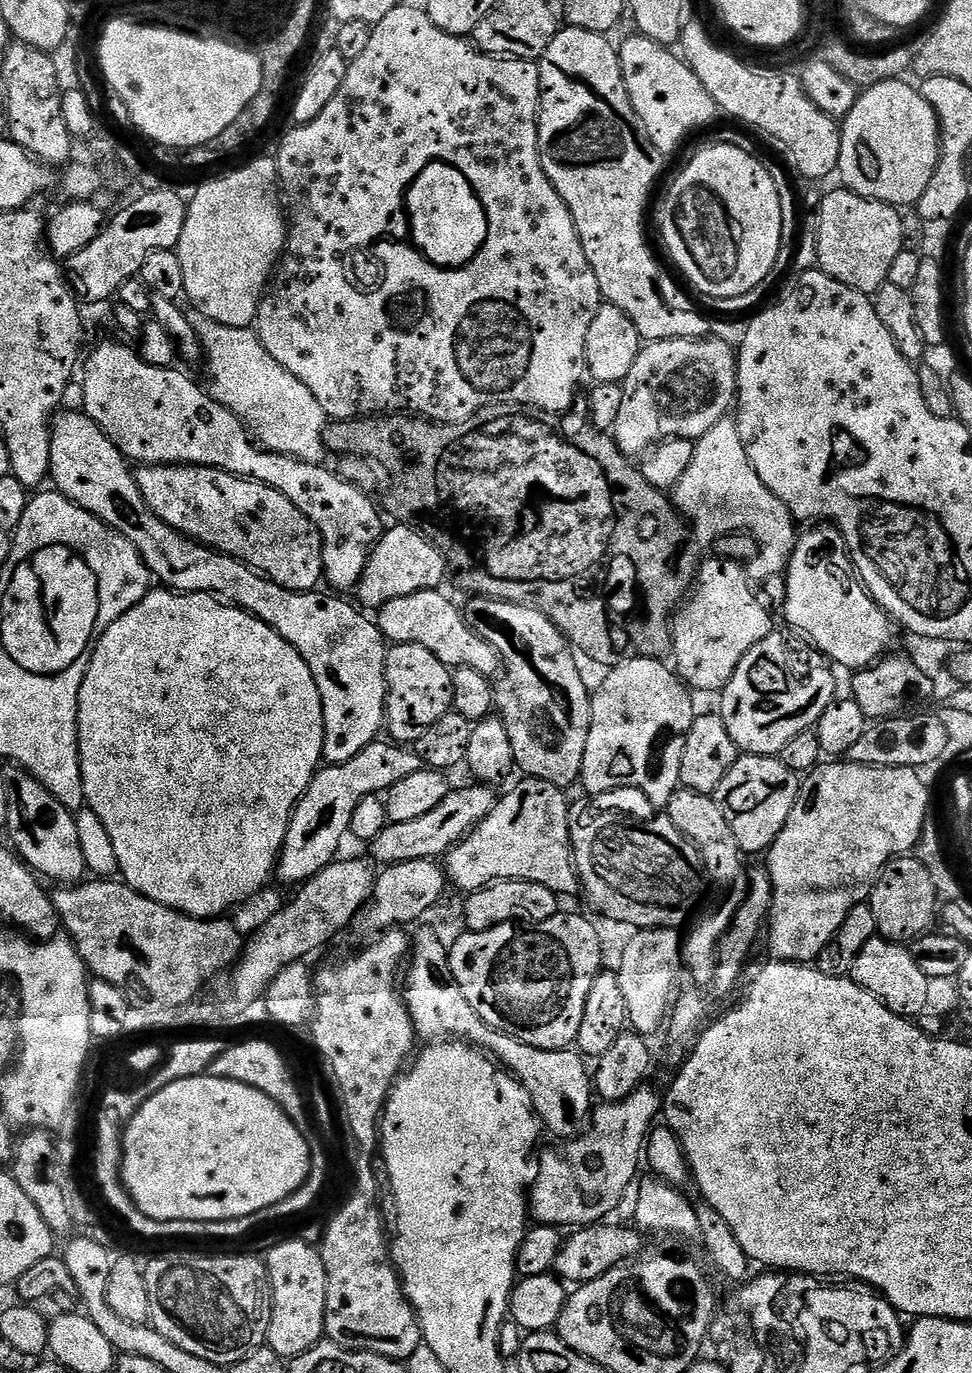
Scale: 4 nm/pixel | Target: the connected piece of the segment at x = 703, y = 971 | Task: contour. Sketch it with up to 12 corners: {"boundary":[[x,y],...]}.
{"boundary":[[676,789],[666,815],[700,851],[707,879],[736,888],[682,940],[711,981],[746,895],[745,853],[715,795]]}

